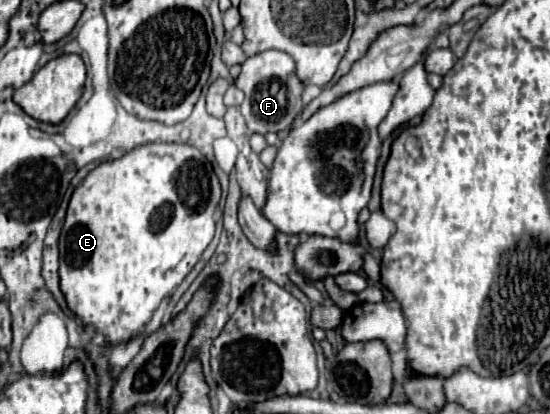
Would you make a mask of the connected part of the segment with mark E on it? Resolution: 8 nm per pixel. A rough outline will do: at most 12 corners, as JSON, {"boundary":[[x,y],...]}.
{"boundary":[[140,145],[72,193],[60,289],[108,343],[192,271],[220,181]]}

